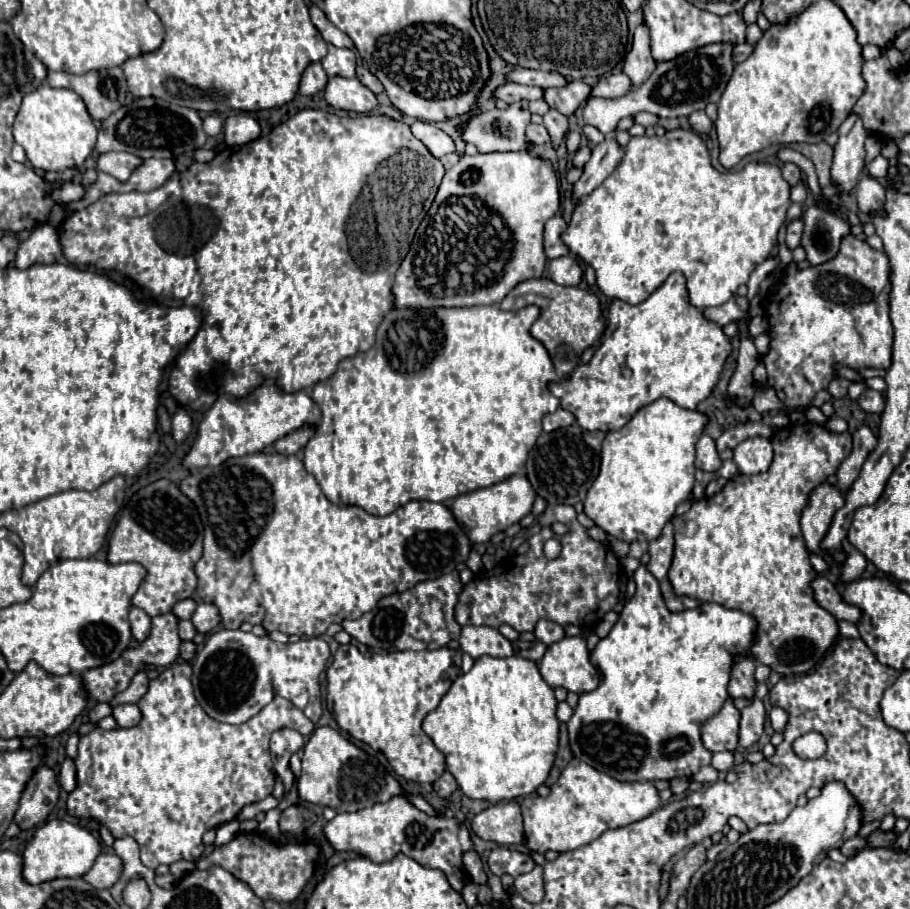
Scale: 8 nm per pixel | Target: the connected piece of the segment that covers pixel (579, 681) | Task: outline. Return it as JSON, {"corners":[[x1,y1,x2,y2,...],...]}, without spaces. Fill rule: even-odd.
{"corners":[[582,636,562,638,548,646,540,662,542,678,552,686,562,686,570,692,592,692,600,684,598,670,592,666,586,640]]}

